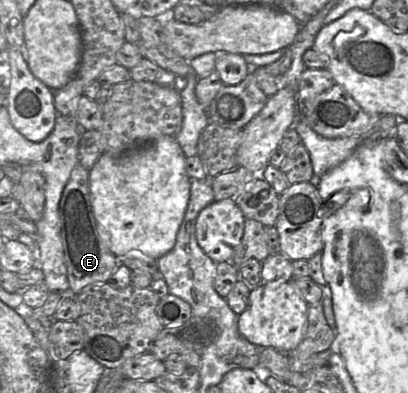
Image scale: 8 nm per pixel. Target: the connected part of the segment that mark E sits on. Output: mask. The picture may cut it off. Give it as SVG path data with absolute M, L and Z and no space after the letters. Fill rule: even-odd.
M80 163L74 166L59 202L61 239L70 291L74 296L91 284L108 282L119 264L98 231L90 201L89 171Z

